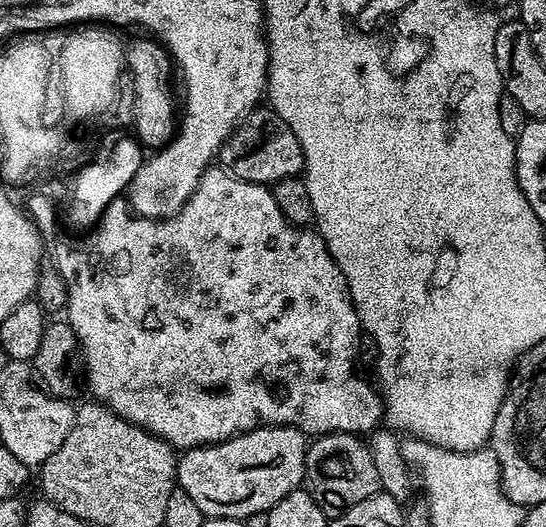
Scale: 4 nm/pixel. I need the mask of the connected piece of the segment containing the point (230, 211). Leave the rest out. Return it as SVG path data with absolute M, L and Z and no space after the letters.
M210 166L205 169L201 176L201 181L197 183L197 189L189 196L189 201L176 212L174 216L167 216L160 220L151 220L142 218L140 215L134 214L131 211L128 203L124 204L124 199L118 198L110 202L105 208L99 221L95 227L88 233L85 244L81 240L63 240L58 239L52 245L55 266L59 270L59 274L65 283L67 290L67 323L73 327L73 333L77 335L77 347L79 355L83 361L83 380L89 383L89 392L94 401L99 404L104 404L117 415L122 416L127 423L133 424L136 428L141 428L145 432L149 432L152 436L157 436L166 444L177 450L188 450L190 448L203 448L220 444L223 440L229 440L233 436L240 436L242 432L251 432L254 428L263 428L266 426L280 426L282 428L298 428L300 432L304 432L306 437L316 438L319 436L327 436L330 432L347 432L350 434L369 434L374 431L382 423L383 420L383 405L380 395L376 391L369 392L369 384L365 380L360 380L357 377L357 343L363 340L363 329L355 306L351 302L351 294L347 282L343 278L343 274L339 270L339 266L335 262L335 258L331 258L331 254L325 245L325 239L321 233L309 226L298 226L287 222L287 218L283 218L283 210L279 210L279 206L275 202L272 191L266 185L256 184L255 182L247 182L235 178L224 168L220 166Z

